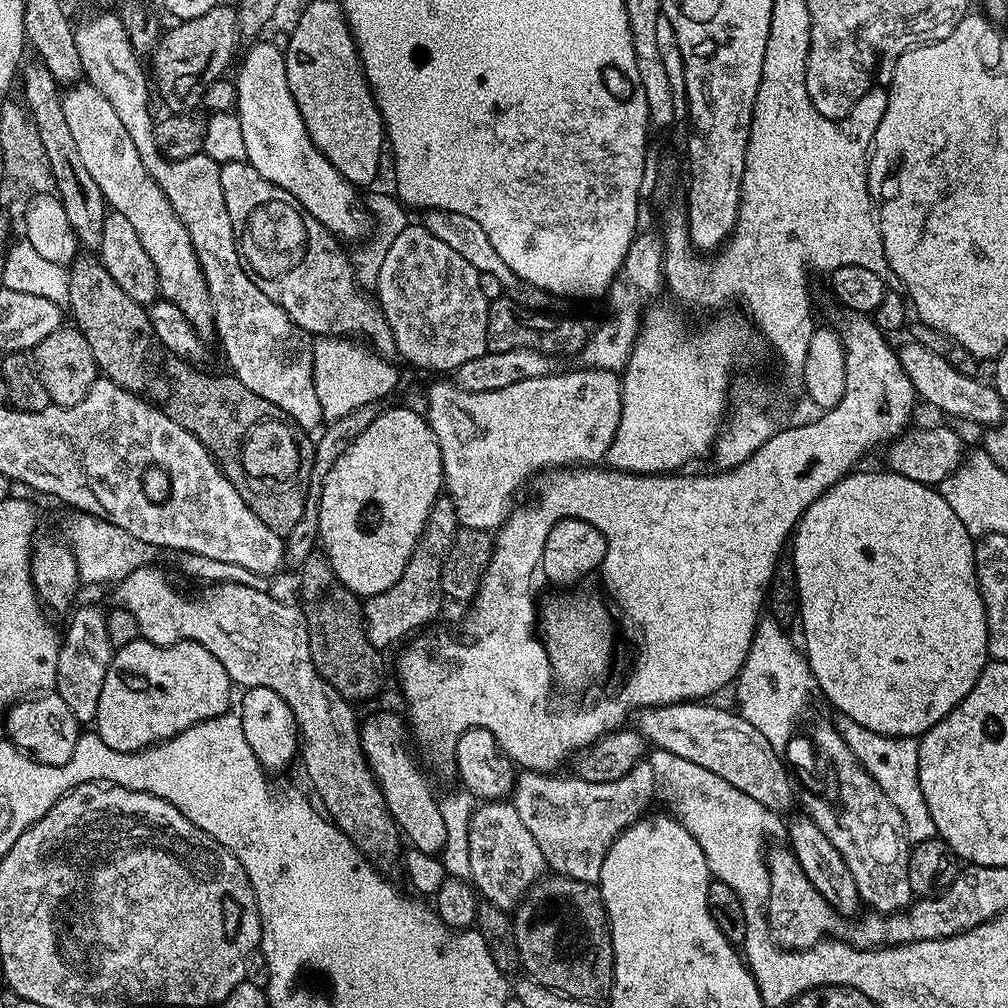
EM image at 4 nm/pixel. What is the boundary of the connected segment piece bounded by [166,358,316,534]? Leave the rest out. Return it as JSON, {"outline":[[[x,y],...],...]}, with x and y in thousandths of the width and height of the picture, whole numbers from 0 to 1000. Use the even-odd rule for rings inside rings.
{"outline":[[[178,355],[168,356],[167,361],[167,401],[165,408],[173,419],[177,419],[185,427],[188,427],[202,441],[206,448],[213,454],[218,462],[222,473],[240,490],[244,502],[260,514],[268,522],[268,526],[279,530],[285,530],[292,526],[290,520],[296,522],[296,518],[304,510],[306,491],[302,488],[302,476],[308,476],[310,463],[312,462],[312,437],[305,428],[298,433],[298,448],[302,448],[302,456],[294,456],[294,460],[266,460],[266,448],[262,448],[262,456],[256,456],[258,447],[250,448],[246,444],[250,440],[250,425],[258,425],[258,421],[289,421],[288,411],[272,399],[264,399],[264,395],[256,395],[252,387],[245,383],[240,383],[240,379],[235,373],[223,371],[223,373],[205,373],[202,369],[197,369],[193,360]],[[270,472],[286,472],[286,476],[274,476],[270,484],[266,484],[266,476]],[[286,500],[294,500],[294,504],[286,504]],[[282,504],[282,512],[274,516],[274,508]]]}

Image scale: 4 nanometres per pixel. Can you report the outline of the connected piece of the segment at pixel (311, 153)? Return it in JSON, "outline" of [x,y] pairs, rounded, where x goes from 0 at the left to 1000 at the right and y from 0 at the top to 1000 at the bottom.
{"outline":[[[254,44],[242,56],[242,61],[238,63],[238,72],[232,75],[234,83],[234,103],[233,110],[240,125],[241,140],[243,141],[243,160],[264,177],[264,181],[272,181],[272,185],[280,185],[323,228],[327,228],[330,234],[338,239],[353,238],[357,240],[366,233],[367,211],[360,201],[353,199],[354,188],[331,165],[324,157],[316,151],[304,129],[304,121],[292,101],[292,93],[288,93],[288,81],[284,81],[284,62],[279,45],[274,44]]]}

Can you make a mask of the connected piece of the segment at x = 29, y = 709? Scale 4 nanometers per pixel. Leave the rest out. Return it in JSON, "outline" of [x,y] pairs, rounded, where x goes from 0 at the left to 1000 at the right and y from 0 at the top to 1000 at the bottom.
{"outline":[[[54,685],[17,694],[9,701],[6,713],[7,733],[38,756],[50,760],[62,760],[62,756],[69,756],[69,748],[73,748],[73,740],[77,740],[77,732],[81,729],[81,719],[73,712],[69,700],[65,700],[65,696],[62,696]]]}

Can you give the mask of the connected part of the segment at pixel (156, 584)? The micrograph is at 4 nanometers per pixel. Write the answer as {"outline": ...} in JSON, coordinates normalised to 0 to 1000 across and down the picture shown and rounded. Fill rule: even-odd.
{"outline":[[[151,562],[133,565],[125,573],[121,573],[110,584],[111,599],[116,603],[129,605],[137,616],[140,632],[157,641],[176,639],[178,635],[196,637],[224,661],[224,669],[230,674],[231,680],[239,684],[263,683],[272,685],[294,713],[294,724],[298,728],[297,753],[302,753],[302,766],[313,785],[313,793],[319,799],[330,817],[339,822],[347,832],[356,839],[358,845],[366,850],[389,849],[393,840],[399,835],[398,826],[394,822],[391,812],[384,804],[379,784],[373,772],[365,762],[364,752],[357,742],[357,718],[348,697],[337,690],[317,671],[309,655],[308,633],[305,629],[304,613],[293,598],[281,599],[273,595],[270,587],[248,585],[248,581],[235,579],[210,579],[207,582],[206,595],[198,591],[182,591],[161,568]]]}

